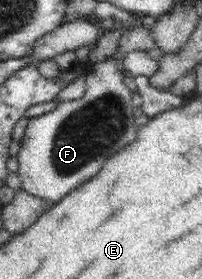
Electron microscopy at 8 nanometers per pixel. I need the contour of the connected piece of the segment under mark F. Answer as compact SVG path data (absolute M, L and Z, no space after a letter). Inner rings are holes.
M114 58L89 65L84 76L88 90L82 98L59 103L54 111L28 122L16 156L21 190L46 204L58 204L75 188L96 176L110 156L136 140L133 92L122 82L124 75Z

